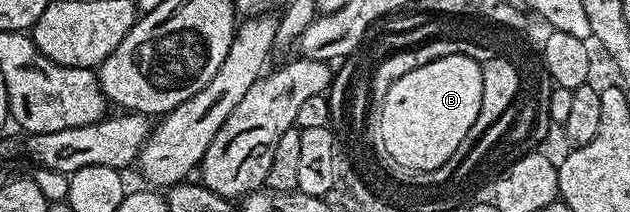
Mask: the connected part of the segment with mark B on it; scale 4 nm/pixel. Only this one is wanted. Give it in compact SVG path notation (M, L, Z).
M464 54L448 55L401 75L384 97L380 119L376 123L383 147L393 152L394 157L399 157L402 165L418 165L425 172L446 164L464 142L472 123L476 123L476 115L480 115L480 90L483 87L481 64Z

